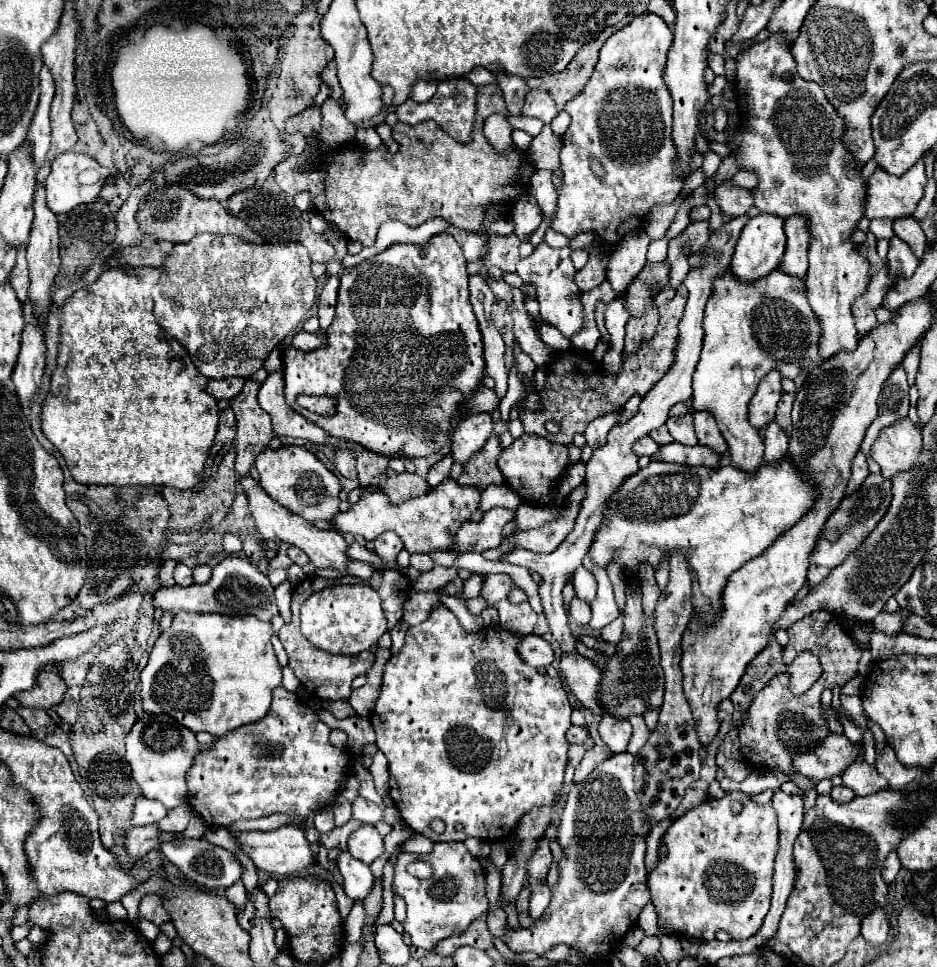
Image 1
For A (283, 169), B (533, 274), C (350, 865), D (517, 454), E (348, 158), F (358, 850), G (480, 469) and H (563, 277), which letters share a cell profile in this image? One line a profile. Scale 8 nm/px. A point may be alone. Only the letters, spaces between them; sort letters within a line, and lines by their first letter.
A E
B H
C
D
F
G

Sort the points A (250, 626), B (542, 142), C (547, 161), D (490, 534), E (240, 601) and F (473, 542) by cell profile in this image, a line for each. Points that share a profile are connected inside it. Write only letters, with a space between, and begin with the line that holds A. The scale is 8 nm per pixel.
A
B C
D F
E

